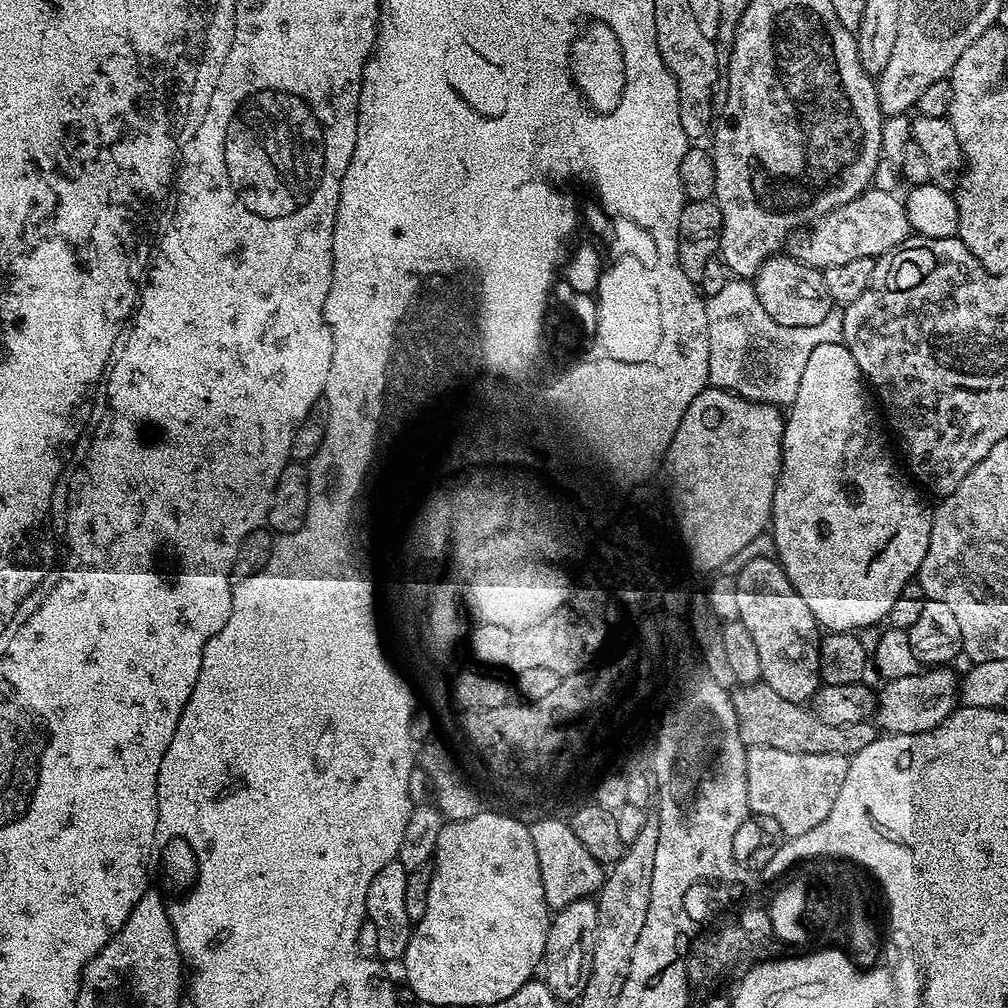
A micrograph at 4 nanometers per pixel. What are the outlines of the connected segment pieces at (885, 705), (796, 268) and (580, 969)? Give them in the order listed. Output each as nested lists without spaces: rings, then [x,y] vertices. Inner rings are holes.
[[[932,666],[918,674],[910,674],[910,678],[887,681],[883,685],[885,688],[878,692],[875,723],[885,733],[894,736],[934,730],[934,726],[941,724],[958,707],[958,676],[952,670],[948,666]]]
[[[777,254],[766,258],[766,262],[762,262],[762,266],[756,271],[754,283],[758,302],[762,302],[762,310],[766,310],[766,314],[770,314],[770,318],[774,318],[774,322],[778,322],[778,326],[790,326],[791,328],[818,326],[818,322],[822,322],[822,318],[826,318],[826,314],[834,311],[834,301],[826,290],[823,271],[806,266],[790,255]]]
[[[595,899],[572,902],[551,917],[542,961],[542,980],[560,1000],[575,1002],[586,990],[586,982],[590,982],[590,970],[594,966],[594,946],[597,938],[598,910]]]

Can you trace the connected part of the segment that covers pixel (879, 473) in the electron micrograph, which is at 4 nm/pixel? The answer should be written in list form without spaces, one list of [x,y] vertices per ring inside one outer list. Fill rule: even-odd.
[[[843,342],[817,346],[810,353],[810,359],[806,361],[806,370],[802,370],[802,382],[798,382],[798,394],[794,394],[794,402],[786,412],[784,454],[780,463],[780,477],[776,483],[776,493],[772,503],[770,535],[775,555],[778,557],[781,567],[784,568],[786,578],[793,584],[794,590],[802,596],[806,605],[810,606],[810,611],[814,614],[819,627],[828,632],[859,633],[860,628],[868,628],[871,624],[878,623],[879,620],[881,622],[887,621],[890,606],[894,606],[898,594],[902,594],[904,587],[917,579],[922,562],[926,558],[926,550],[930,546],[932,512],[930,508],[924,505],[924,500],[920,497],[921,489],[909,479],[898,460],[898,465],[896,465],[896,460],[892,457],[891,450],[888,449],[888,440],[884,437],[884,432],[886,433],[886,428],[882,423],[881,413],[870,395],[870,388],[864,379],[862,370],[858,370],[858,362],[854,362],[854,354],[850,354],[850,350]]]

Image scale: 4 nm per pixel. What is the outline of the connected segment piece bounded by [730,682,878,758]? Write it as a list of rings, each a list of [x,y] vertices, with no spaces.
[[[765,682],[737,687],[734,695],[730,708],[738,718],[738,734],[742,734],[747,749],[770,746],[774,750],[790,750],[790,754],[838,754],[851,758],[870,746],[878,735],[877,725],[866,720],[854,726],[826,726],[804,704],[782,698]]]

